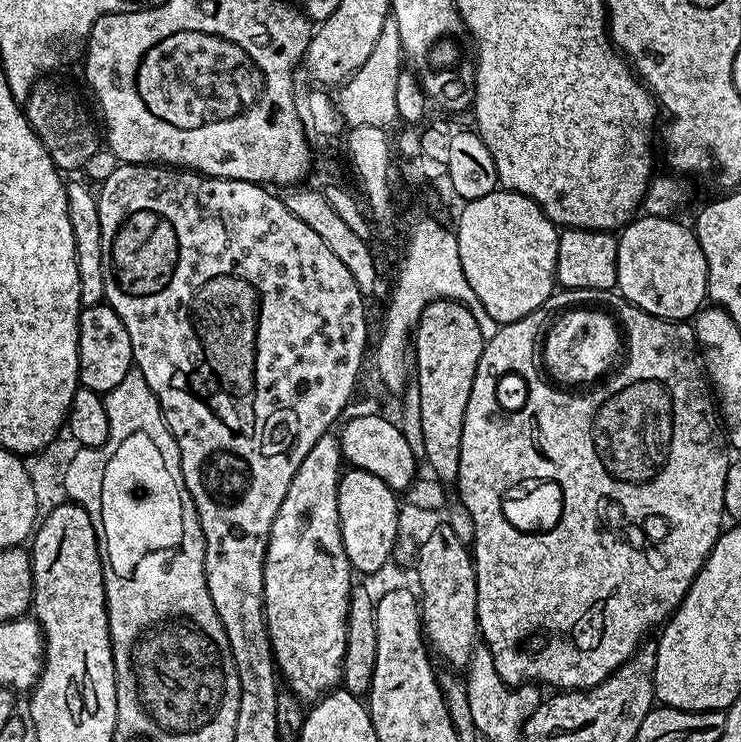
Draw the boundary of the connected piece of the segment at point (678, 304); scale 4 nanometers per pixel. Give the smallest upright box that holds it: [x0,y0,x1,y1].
[616,214,708,322]

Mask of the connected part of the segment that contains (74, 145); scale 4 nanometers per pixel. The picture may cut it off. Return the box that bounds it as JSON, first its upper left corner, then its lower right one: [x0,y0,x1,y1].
[26,78,102,173]

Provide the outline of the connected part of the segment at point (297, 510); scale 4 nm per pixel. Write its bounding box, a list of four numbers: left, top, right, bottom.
[264,434,354,702]

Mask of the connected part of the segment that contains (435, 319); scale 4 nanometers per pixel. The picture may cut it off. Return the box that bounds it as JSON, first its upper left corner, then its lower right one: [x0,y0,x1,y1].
[414,300,485,482]

